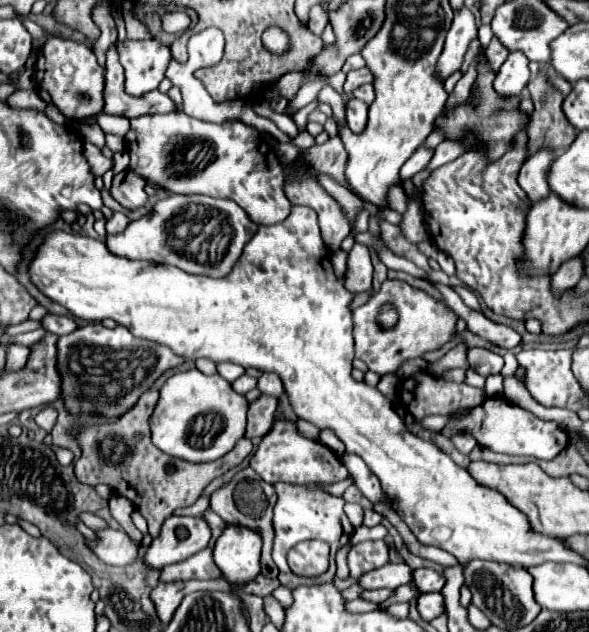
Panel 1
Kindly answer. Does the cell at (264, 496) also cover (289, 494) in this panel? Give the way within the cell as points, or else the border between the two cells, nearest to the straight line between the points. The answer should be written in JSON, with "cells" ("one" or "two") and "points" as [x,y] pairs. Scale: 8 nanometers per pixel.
{"cells":"two","points":[[274,486],[278,499],[273,517],[275,538],[272,558],[278,567],[279,575]]}

